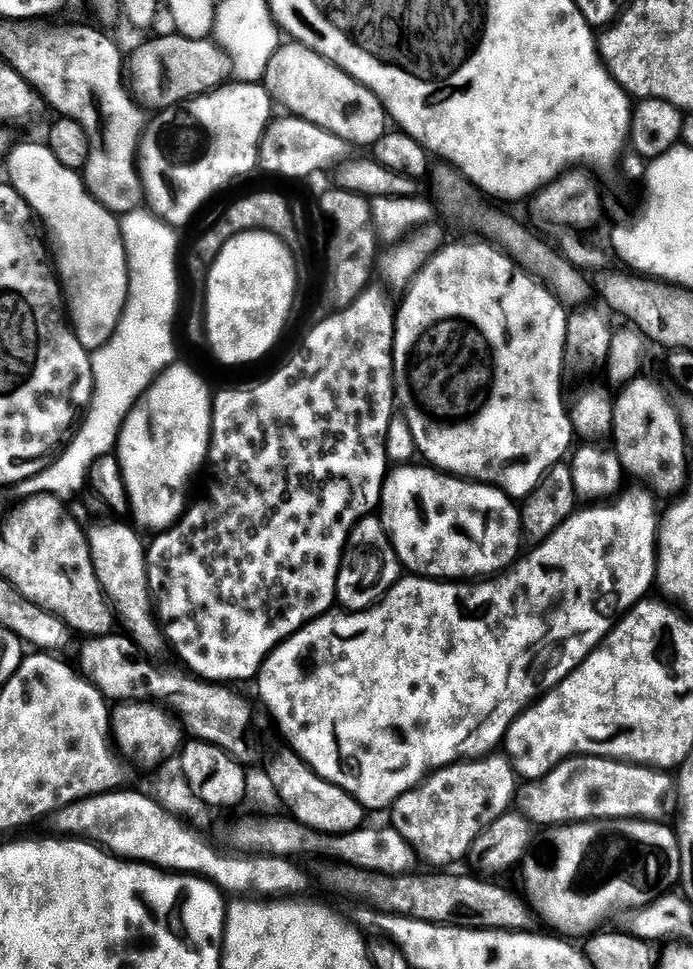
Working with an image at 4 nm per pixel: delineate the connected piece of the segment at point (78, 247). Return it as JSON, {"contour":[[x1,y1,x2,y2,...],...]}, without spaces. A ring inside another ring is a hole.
{"contour":[[17,143,8,154,6,167,7,183,16,189,42,224,44,219,52,235,54,271,64,293,72,333,90,354,104,348,128,301,128,259,120,237,119,219,93,199,84,187,80,172,71,172,50,154,47,143]]}

